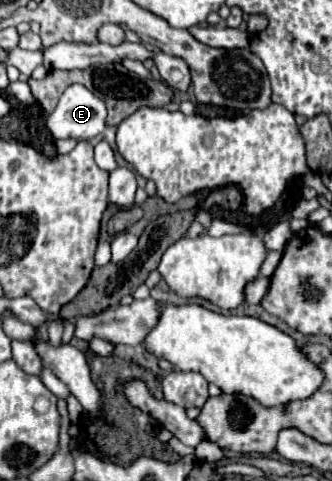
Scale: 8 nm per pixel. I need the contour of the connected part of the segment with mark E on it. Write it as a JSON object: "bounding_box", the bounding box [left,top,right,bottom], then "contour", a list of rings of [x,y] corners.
{"bounding_box":[45,84,107,140],"contour":[[[81,84],[69,86],[45,120],[55,138],[91,140],[107,128],[107,106]]]}

